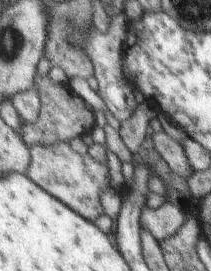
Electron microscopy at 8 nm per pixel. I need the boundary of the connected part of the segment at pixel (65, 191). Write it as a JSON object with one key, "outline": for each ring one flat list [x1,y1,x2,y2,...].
{"outline":[[57,141,52,145,43,143,30,147,30,160,27,175,33,182,41,185,54,197,61,199,69,208,81,213,87,220,95,222,106,213,102,203,102,192,111,189,109,166,103,161,96,160,91,154,79,154,71,148,69,141]]}

